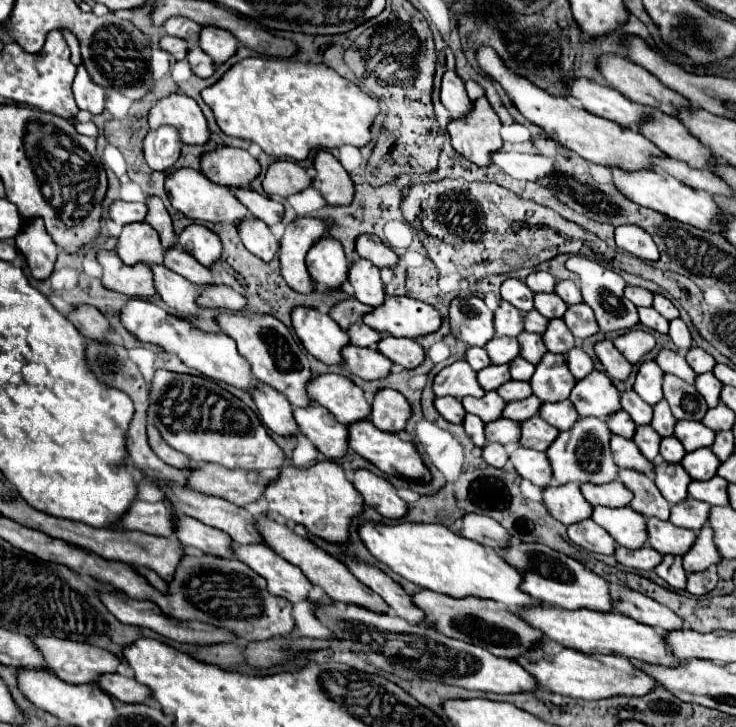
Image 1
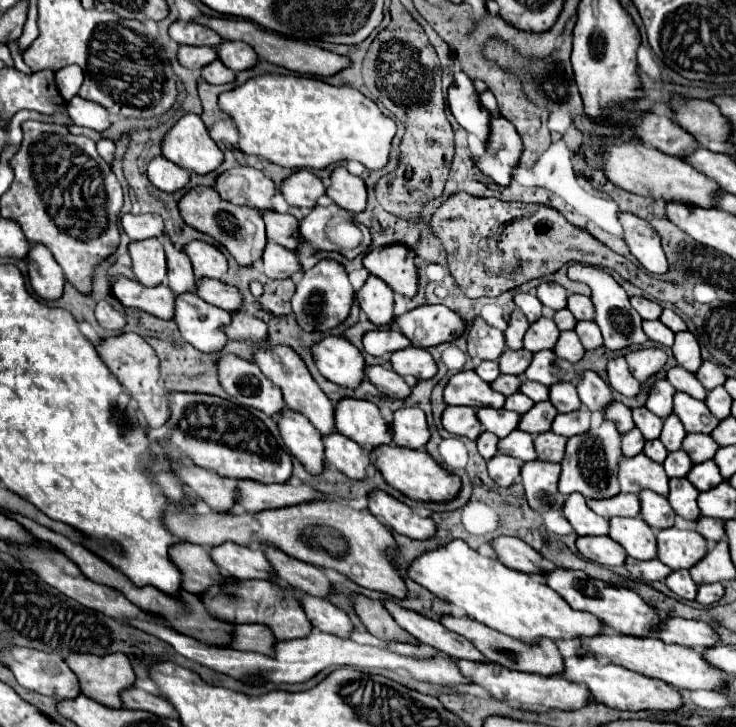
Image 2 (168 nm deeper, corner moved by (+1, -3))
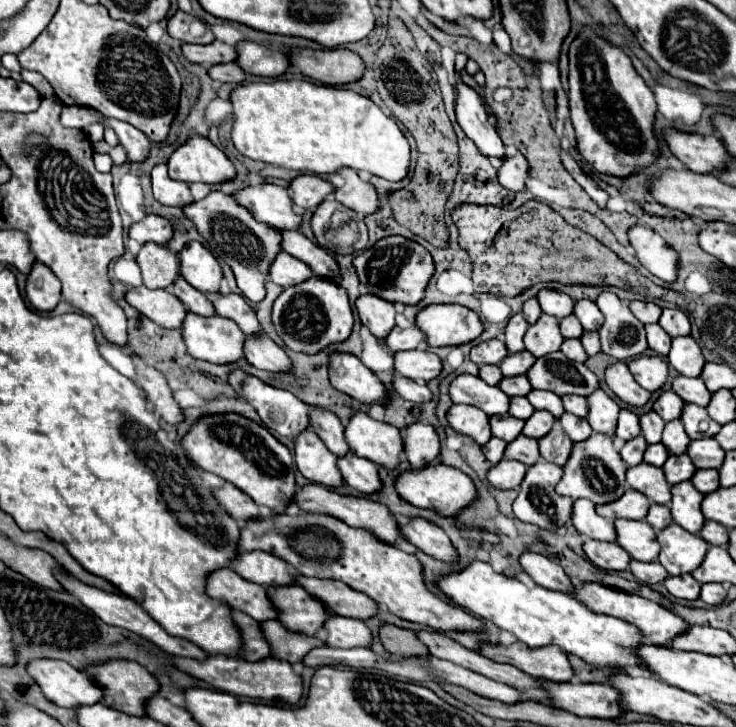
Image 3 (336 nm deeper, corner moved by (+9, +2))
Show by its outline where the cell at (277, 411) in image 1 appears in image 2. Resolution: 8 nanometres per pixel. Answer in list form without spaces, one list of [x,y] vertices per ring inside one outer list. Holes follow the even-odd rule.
[[[285,408],[275,416],[279,434],[289,452],[303,462],[311,474],[323,470],[323,442],[319,430],[299,412]]]

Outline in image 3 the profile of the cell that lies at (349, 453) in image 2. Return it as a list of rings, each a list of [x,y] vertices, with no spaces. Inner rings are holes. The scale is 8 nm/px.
[[[347,453],[345,457],[339,457],[337,463],[343,473],[345,483],[351,485],[353,489],[365,495],[373,495],[383,489],[383,483],[377,473],[377,465],[373,461],[357,457],[355,453]]]

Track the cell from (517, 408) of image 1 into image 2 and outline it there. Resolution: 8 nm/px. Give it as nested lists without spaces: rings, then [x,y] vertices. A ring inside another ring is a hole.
[[[537,402],[531,410],[527,410],[527,414],[521,414],[517,428],[523,432],[529,432],[529,434],[547,432],[551,428],[555,414],[557,414],[557,410],[551,402]]]

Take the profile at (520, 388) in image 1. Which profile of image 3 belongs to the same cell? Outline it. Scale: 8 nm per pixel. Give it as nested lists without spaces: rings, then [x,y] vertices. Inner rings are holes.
[[[511,397],[511,407],[509,407],[509,415],[517,417],[517,419],[529,419],[533,413],[533,405],[525,399],[525,397]]]

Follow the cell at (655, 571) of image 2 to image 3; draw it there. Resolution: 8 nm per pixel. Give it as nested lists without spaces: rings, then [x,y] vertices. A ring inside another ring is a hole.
[[[631,561],[631,573],[645,585],[653,585],[653,583],[663,583],[669,573],[663,569],[663,565],[659,561],[653,563],[641,563],[641,561]]]

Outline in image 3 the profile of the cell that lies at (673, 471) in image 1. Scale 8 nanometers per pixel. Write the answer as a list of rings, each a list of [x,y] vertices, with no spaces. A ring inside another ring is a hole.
[[[683,481],[673,487],[673,501],[671,501],[671,515],[677,525],[685,531],[699,533],[705,525],[705,517],[701,513],[703,493],[699,493],[691,481]]]

